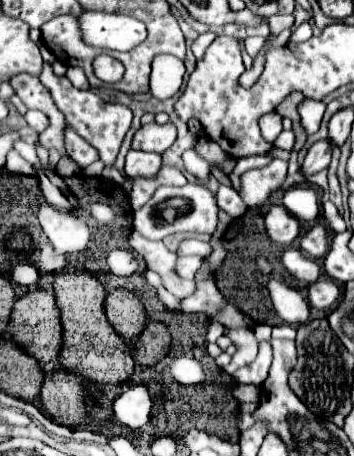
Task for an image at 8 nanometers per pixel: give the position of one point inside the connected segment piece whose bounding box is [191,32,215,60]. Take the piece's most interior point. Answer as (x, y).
(200, 45)

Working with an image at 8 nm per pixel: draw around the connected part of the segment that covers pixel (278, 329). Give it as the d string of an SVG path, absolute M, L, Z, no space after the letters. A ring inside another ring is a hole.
M289 325L274 326L271 336L272 338L294 340L296 338L296 329Z

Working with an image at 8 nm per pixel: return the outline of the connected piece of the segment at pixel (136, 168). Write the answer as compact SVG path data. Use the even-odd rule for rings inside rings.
M129 150L125 172L127 176L155 176L161 168L161 154L143 152L143 150Z

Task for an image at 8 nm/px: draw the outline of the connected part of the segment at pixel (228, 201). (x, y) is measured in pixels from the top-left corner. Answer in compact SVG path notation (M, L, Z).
M219 186L217 202L219 202L219 208L225 210L233 220L242 217L248 209L237 190L231 186Z

